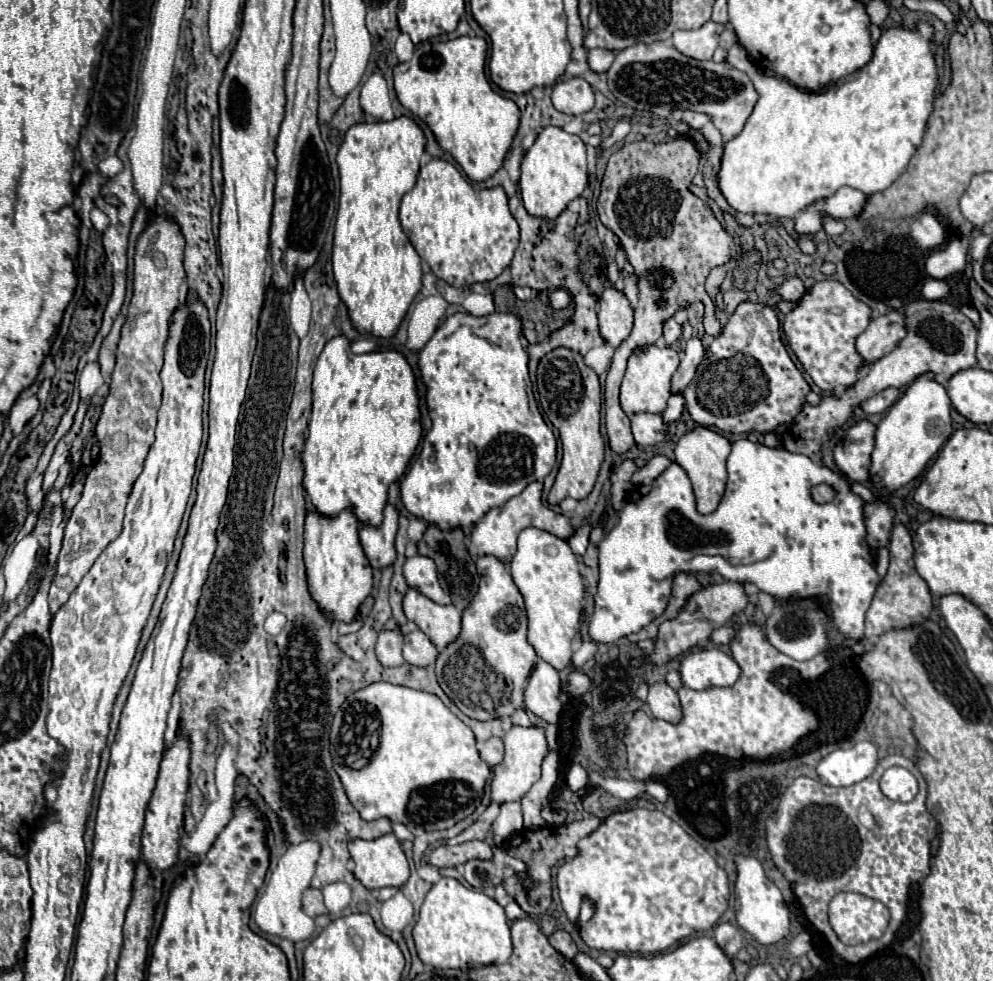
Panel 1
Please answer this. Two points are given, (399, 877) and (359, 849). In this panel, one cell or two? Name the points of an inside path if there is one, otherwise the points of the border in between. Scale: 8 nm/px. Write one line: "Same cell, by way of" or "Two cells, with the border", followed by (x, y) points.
Same cell, by way of (376, 848)

